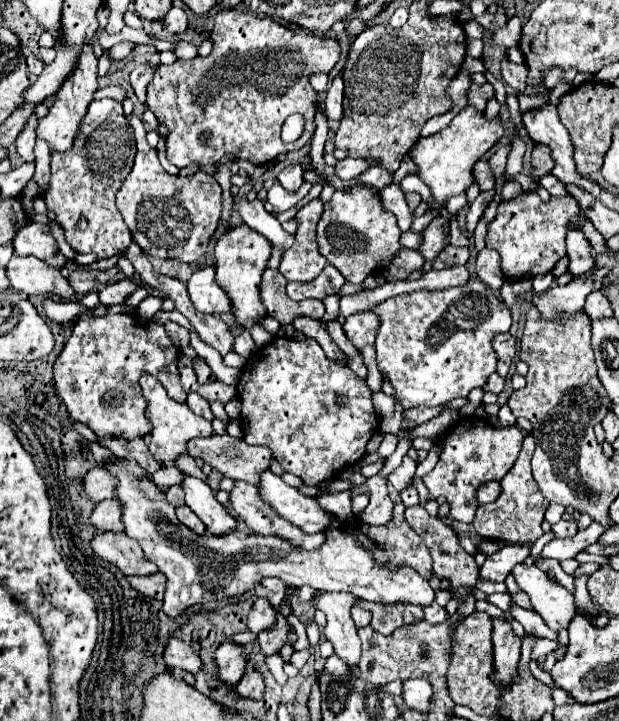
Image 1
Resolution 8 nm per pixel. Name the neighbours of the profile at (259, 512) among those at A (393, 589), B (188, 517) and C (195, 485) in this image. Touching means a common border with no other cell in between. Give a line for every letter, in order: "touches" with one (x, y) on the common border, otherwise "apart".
A: touches (291, 542)
B: apart
C: touches (232, 511)

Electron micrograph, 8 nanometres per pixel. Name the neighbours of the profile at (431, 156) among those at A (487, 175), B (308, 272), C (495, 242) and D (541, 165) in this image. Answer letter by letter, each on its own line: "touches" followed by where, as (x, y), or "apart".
A: touches (473, 169)
B: apart
C: apart
D: apart

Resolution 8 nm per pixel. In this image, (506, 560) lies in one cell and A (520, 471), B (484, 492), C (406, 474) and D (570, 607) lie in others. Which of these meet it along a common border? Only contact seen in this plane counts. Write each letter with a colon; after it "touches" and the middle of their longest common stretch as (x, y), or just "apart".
A: touches (519, 542)
B: apart
C: apart
D: touches (514, 566)

